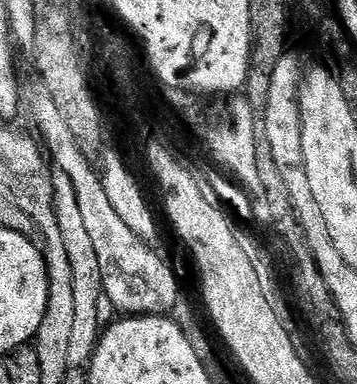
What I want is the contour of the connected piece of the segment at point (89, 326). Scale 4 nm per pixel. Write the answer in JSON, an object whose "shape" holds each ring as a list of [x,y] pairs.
{"shape":[[[62,173],[53,175],[54,182],[54,211],[56,220],[60,224],[60,236],[64,238],[64,249],[68,252],[68,264],[72,264],[72,301],[75,304],[75,312],[72,315],[72,333],[68,339],[68,364],[70,367],[85,367],[94,356],[94,350],[98,347],[100,337],[100,325],[98,326],[98,305],[103,305],[102,277],[100,276],[100,260],[96,260],[96,252],[92,248],[92,239],[88,237],[88,231],[83,223],[83,215],[80,212],[79,201],[72,181]]]}

